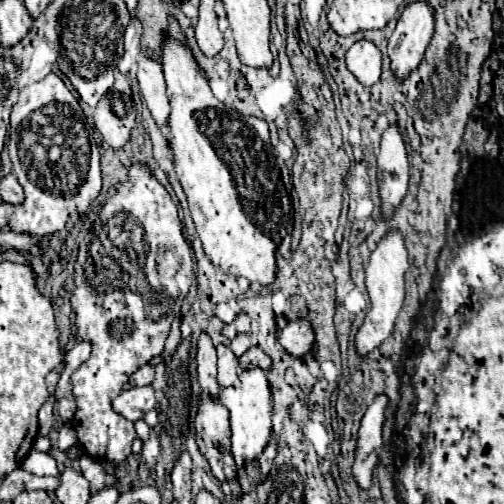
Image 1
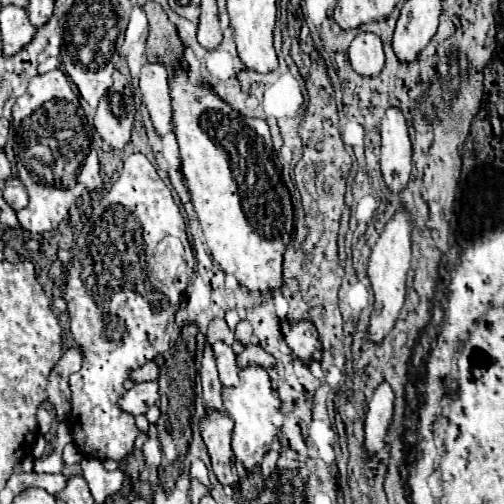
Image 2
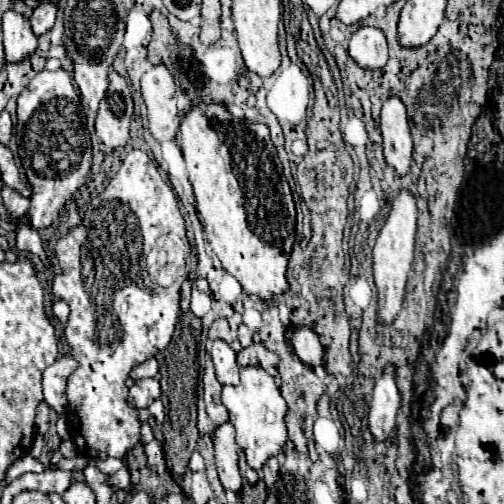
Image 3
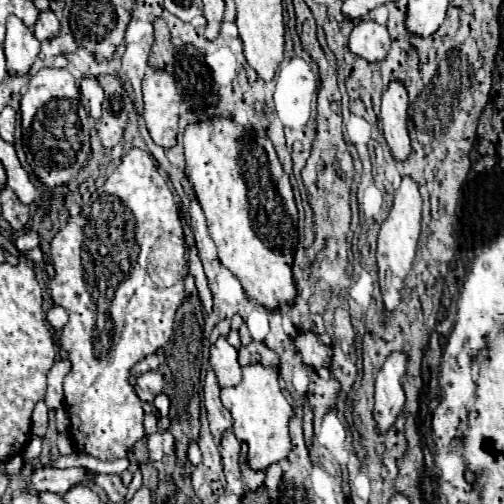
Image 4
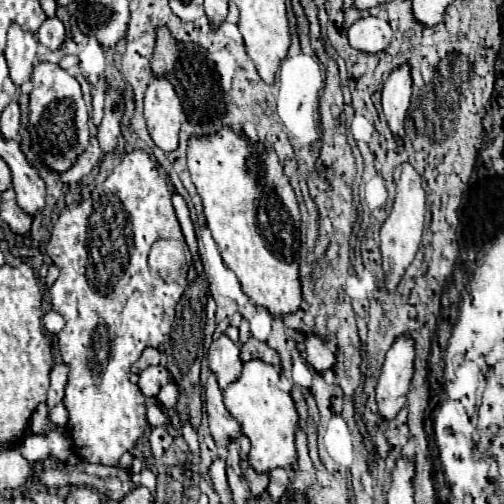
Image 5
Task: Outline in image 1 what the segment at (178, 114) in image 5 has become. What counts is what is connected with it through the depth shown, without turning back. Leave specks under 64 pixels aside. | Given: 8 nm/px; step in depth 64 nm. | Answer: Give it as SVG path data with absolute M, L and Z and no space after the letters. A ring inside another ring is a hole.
M142 58L138 64L138 82L140 82L140 94L156 120L156 124L162 128L168 122L170 116L170 104L166 96L166 82L162 74L162 64L154 62L150 58Z

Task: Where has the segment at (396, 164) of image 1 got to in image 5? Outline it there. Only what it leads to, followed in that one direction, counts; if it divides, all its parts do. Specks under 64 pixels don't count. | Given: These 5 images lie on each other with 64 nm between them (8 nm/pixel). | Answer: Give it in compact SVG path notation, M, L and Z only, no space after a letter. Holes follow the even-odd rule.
M404 62L390 72L390 76L384 80L384 90L382 90L382 108L390 130L398 138L404 136L404 118L410 106L410 96L412 96L410 64Z

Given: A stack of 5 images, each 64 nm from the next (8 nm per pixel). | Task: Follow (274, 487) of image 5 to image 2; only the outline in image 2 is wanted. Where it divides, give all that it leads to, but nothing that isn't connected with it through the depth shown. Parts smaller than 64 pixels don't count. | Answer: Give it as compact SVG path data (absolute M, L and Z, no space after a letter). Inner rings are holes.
M270 450L264 460L262 460L262 474L270 476L276 470L276 460L278 460L278 450Z

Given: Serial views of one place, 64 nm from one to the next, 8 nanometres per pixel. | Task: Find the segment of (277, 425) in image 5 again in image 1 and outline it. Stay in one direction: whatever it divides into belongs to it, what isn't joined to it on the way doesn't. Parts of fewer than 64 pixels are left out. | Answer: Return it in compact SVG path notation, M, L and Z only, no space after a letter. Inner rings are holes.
M262 368L244 370L238 388L222 388L220 402L230 410L231 452L236 462L256 460L272 436L272 394Z

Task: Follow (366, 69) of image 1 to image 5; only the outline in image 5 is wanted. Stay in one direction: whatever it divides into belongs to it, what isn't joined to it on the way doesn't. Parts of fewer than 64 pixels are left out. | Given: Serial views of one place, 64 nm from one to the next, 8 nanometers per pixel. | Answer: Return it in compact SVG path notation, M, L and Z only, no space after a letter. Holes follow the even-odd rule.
M364 16L348 28L350 44L362 52L382 52L388 48L390 38L392 28L388 20L382 20L378 16Z

